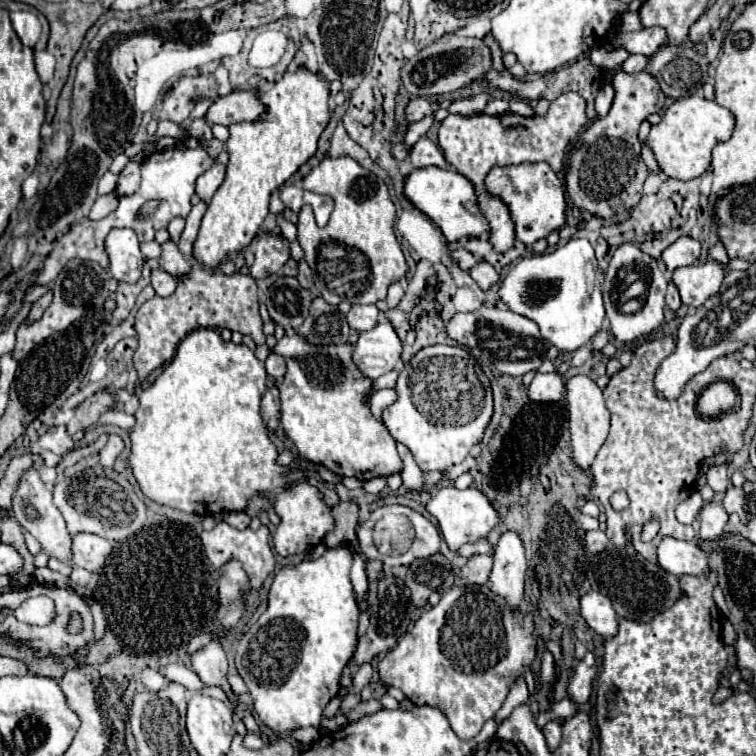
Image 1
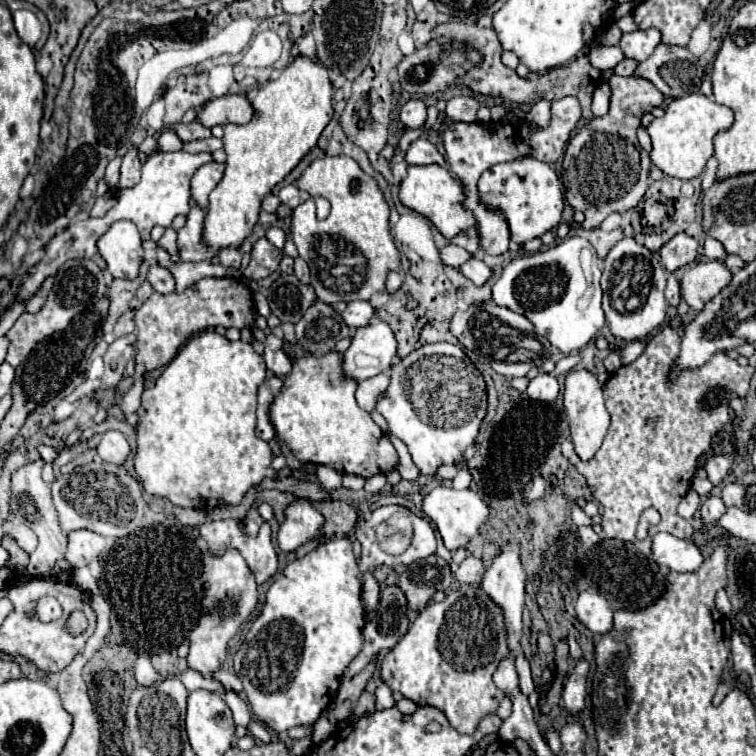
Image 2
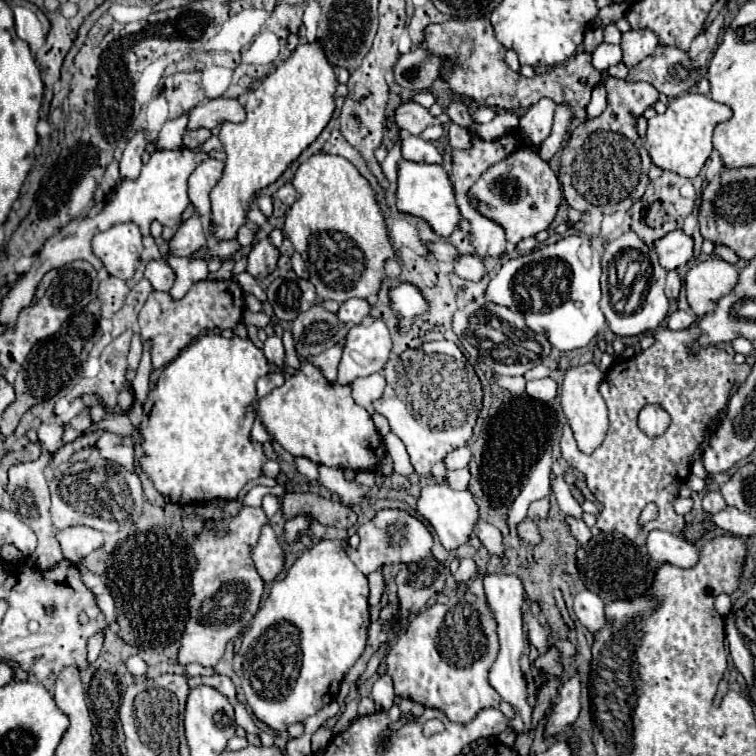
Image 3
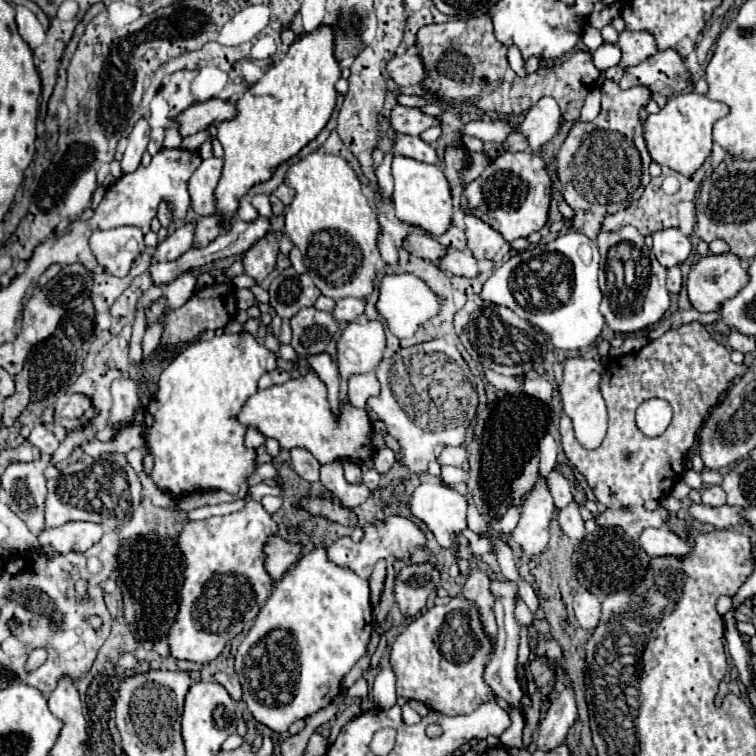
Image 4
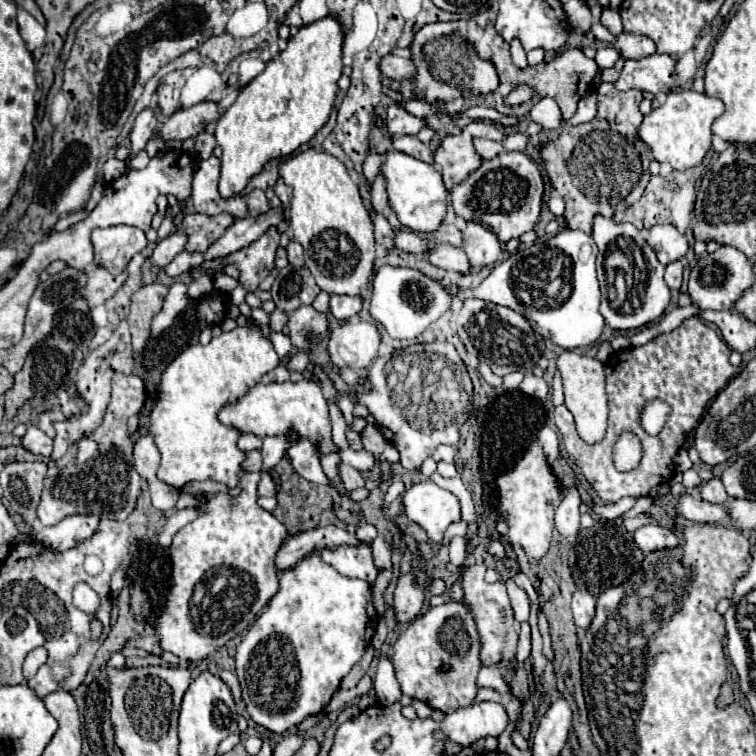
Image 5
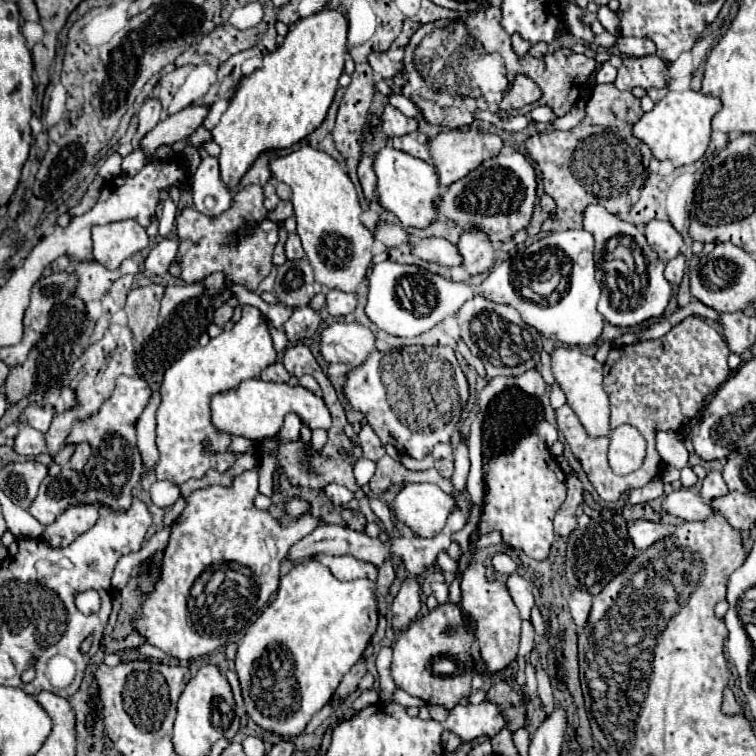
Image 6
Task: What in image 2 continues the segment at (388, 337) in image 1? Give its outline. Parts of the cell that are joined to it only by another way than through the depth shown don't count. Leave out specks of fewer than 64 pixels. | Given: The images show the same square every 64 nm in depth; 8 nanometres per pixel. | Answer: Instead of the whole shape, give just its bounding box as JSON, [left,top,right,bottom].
[342,320,396,380]

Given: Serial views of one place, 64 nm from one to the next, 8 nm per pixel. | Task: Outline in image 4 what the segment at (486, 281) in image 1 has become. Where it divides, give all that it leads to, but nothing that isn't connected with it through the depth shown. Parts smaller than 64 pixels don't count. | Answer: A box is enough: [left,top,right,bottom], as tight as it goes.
[438,248,478,278]

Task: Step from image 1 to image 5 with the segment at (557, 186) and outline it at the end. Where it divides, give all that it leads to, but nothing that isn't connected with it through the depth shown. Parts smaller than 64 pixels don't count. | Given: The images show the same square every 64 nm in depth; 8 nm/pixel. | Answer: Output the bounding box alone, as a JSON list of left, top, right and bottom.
[450,152,544,242]

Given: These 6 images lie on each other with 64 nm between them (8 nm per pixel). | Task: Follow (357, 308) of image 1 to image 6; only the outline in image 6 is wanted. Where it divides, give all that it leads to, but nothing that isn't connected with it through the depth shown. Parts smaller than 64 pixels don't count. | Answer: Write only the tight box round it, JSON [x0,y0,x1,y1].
[326,290,356,316]

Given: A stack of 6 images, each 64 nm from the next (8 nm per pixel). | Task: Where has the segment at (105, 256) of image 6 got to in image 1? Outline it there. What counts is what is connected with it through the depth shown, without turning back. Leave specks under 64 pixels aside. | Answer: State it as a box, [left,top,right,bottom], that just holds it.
[104,228,144,284]

